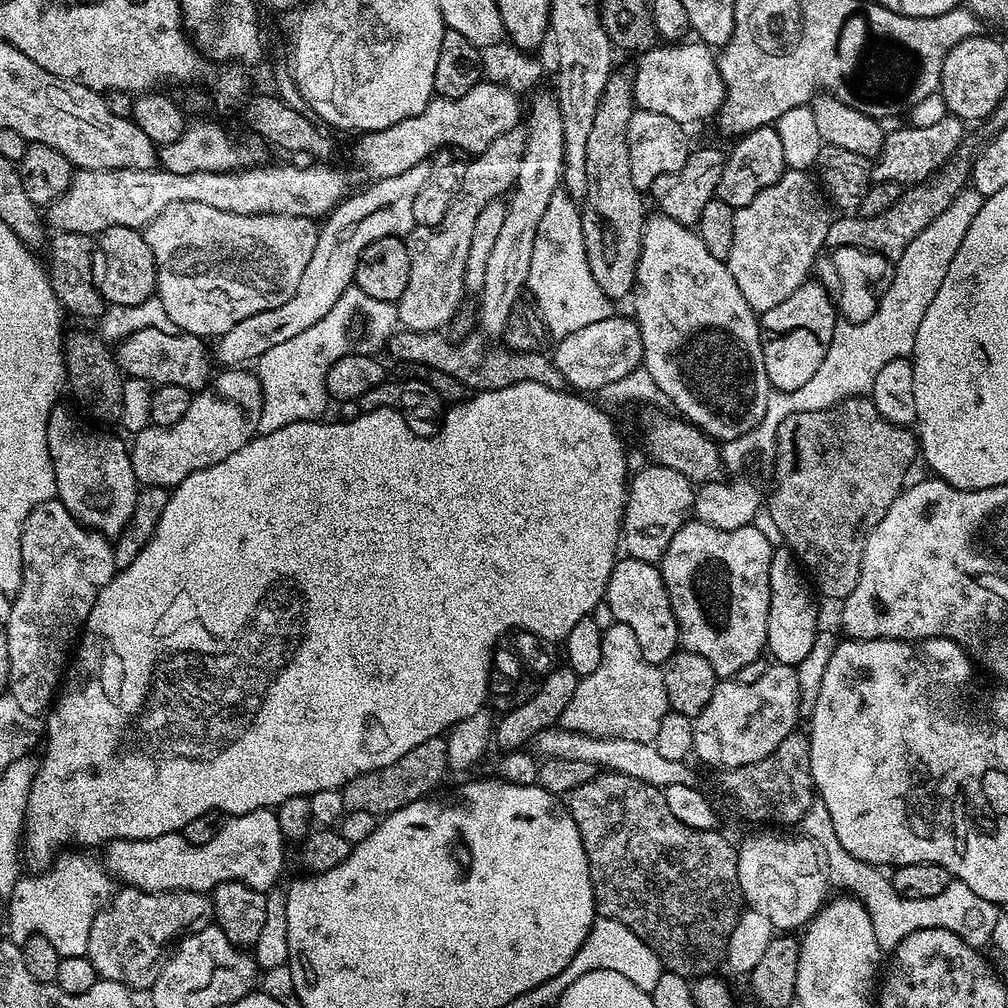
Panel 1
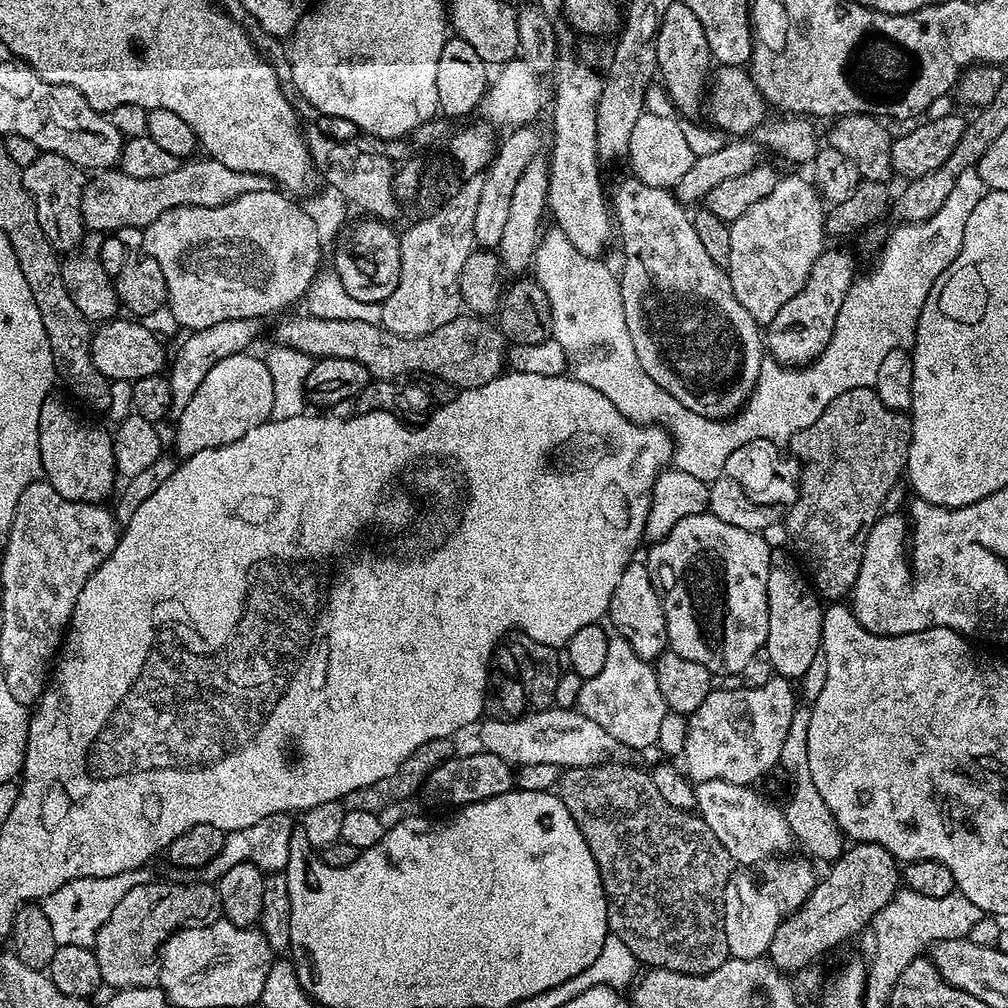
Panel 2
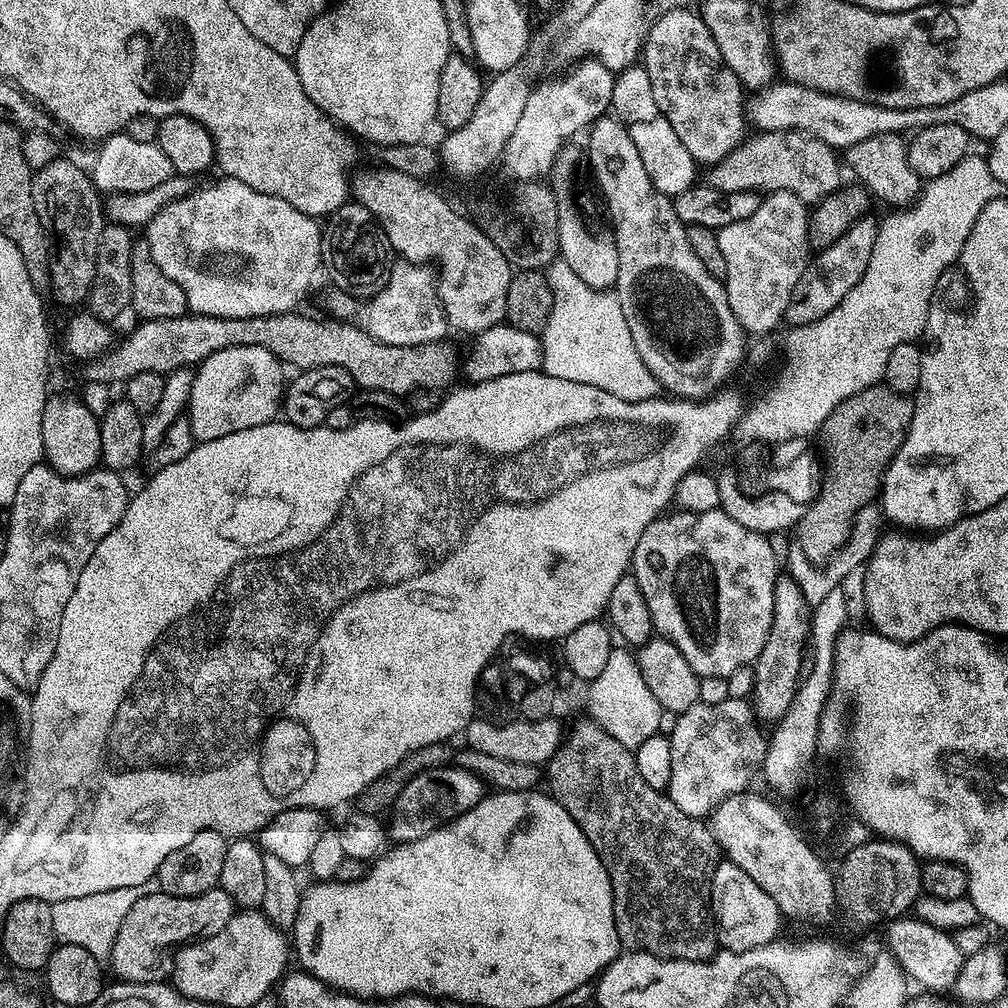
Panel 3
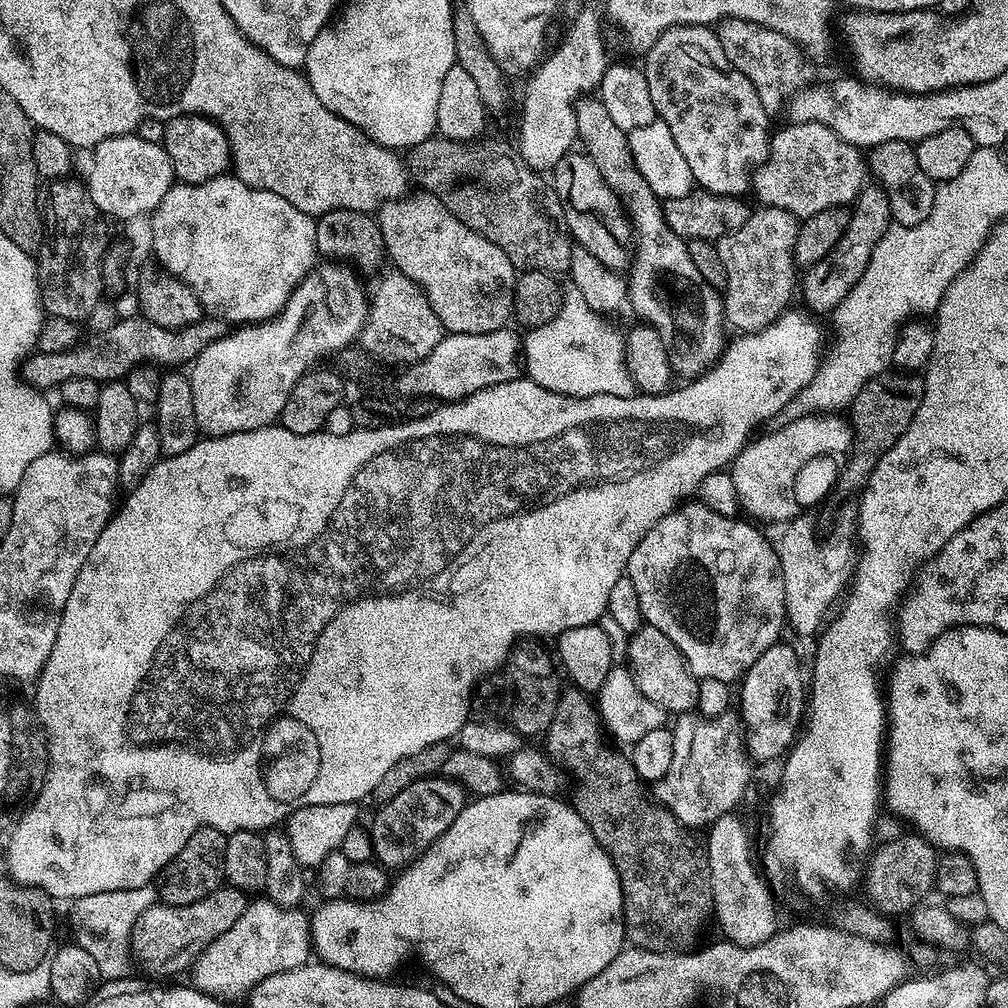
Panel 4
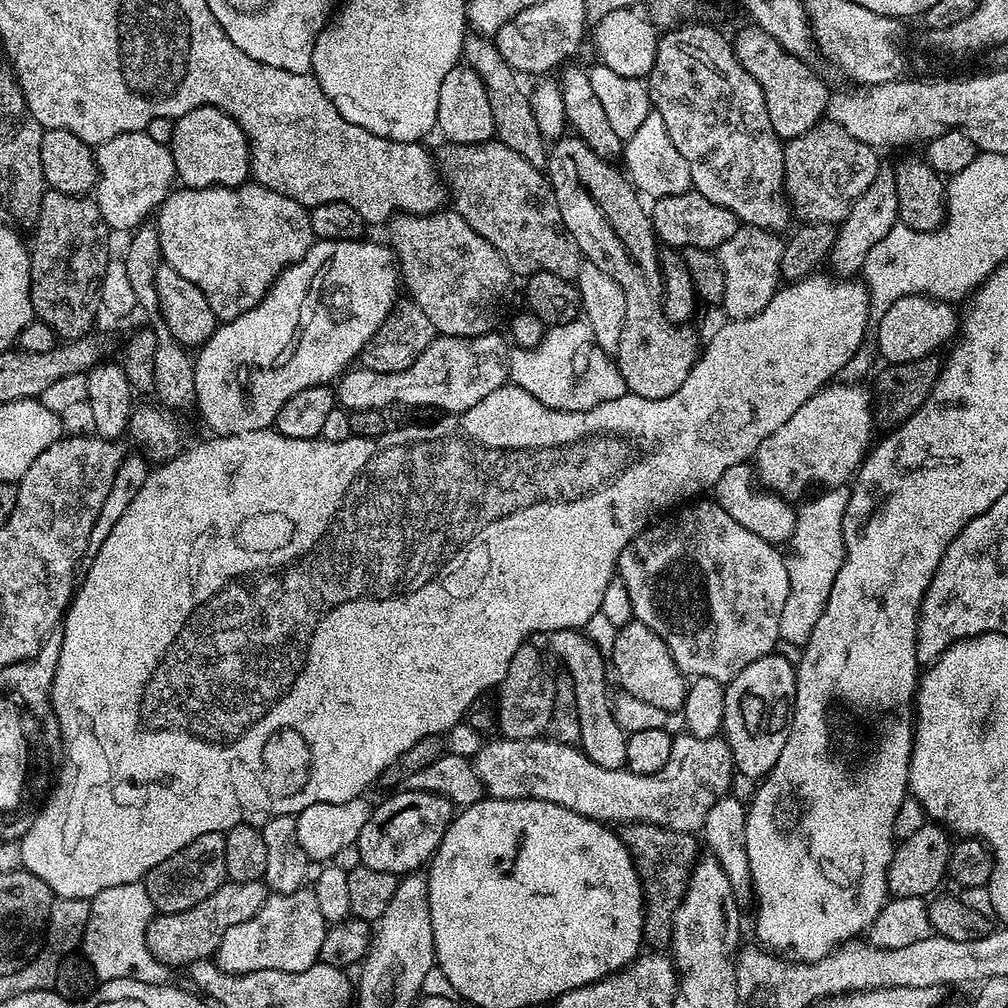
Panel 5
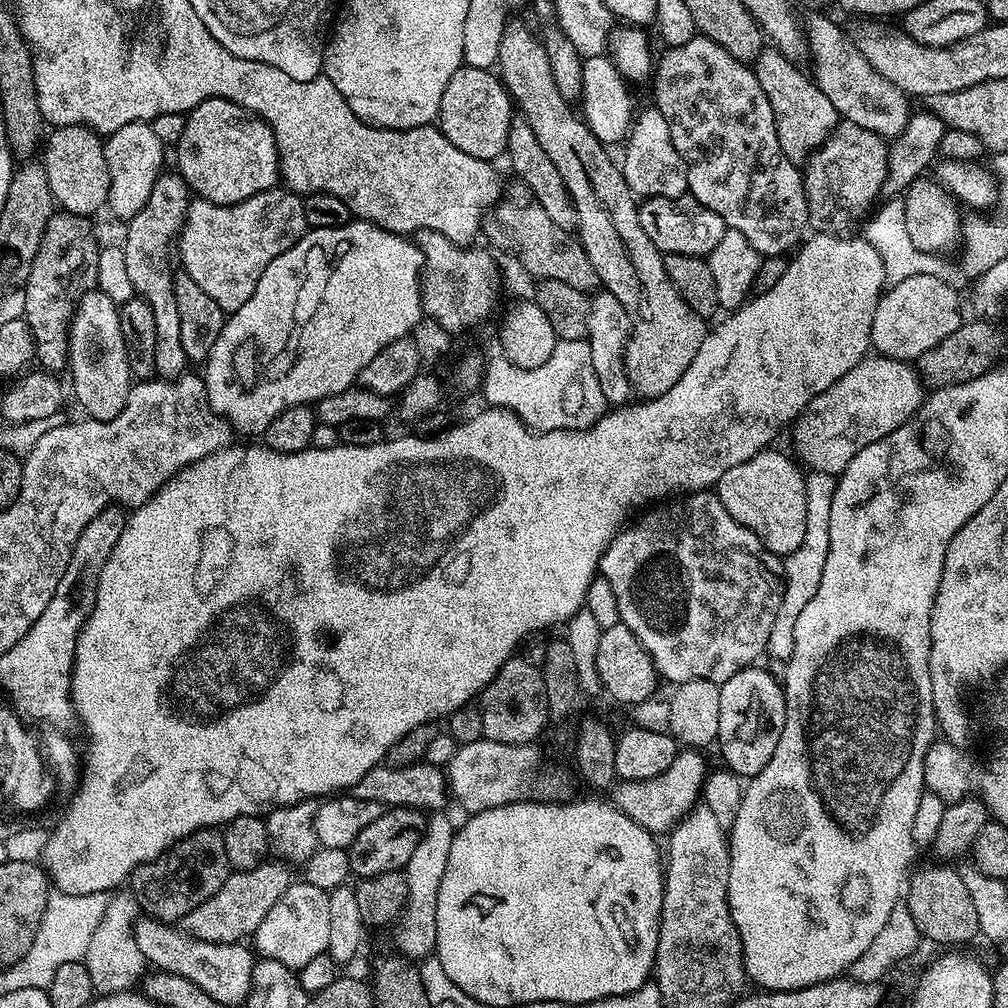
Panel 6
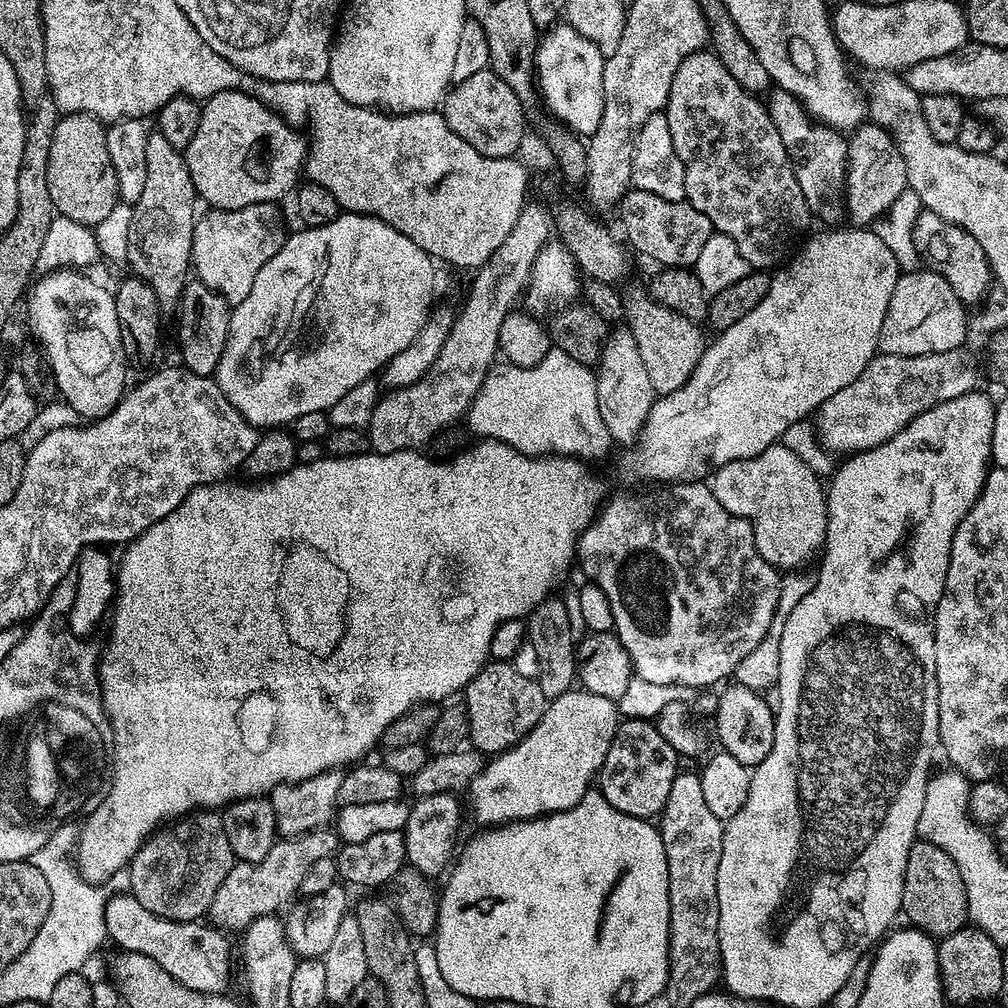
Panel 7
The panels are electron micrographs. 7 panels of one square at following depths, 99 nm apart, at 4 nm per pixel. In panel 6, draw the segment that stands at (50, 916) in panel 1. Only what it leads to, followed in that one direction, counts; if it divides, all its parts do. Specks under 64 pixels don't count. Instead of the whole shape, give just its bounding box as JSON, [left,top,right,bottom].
[83,890,146,996]

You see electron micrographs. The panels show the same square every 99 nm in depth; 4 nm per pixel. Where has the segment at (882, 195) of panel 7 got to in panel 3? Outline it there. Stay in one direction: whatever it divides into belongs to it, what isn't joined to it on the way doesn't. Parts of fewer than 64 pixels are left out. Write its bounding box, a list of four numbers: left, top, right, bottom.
[707,131,842,206]

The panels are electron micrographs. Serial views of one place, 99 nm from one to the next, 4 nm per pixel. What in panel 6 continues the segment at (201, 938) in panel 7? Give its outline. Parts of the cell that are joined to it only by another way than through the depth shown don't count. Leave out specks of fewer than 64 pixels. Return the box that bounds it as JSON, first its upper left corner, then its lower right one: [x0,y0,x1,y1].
[136,918,254,1006]

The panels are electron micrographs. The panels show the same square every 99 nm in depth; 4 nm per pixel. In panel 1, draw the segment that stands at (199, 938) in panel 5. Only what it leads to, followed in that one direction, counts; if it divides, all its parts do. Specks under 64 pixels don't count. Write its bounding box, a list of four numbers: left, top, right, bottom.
[87,886,213,990]

